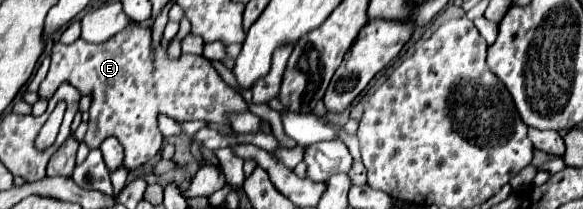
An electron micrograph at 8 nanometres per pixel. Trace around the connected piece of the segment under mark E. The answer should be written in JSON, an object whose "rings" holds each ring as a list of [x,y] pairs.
{"rings":[[[131,23],[121,33],[111,37],[101,45],[87,43],[77,39],[71,45],[55,43],[51,51],[51,67],[45,81],[39,85],[39,99],[51,99],[53,93],[61,83],[73,85],[81,95],[91,95],[91,109],[89,109],[89,129],[85,133],[85,145],[89,149],[99,149],[103,139],[117,137],[119,143],[125,147],[125,167],[137,169],[153,159],[163,145],[163,135],[157,127],[157,115],[167,115],[177,123],[195,121],[195,119],[217,119],[219,123],[227,123],[227,115],[231,111],[247,111],[247,103],[241,95],[237,95],[219,73],[211,67],[205,57],[199,55],[181,55],[179,59],[169,59],[165,47],[151,47],[151,29],[145,29],[137,23]]]}

